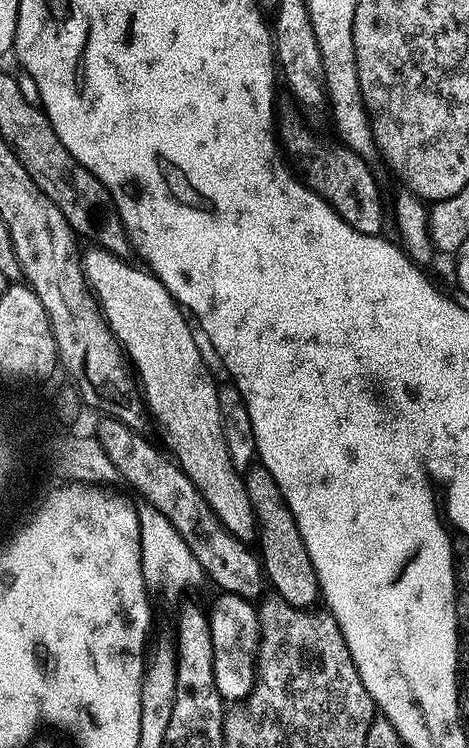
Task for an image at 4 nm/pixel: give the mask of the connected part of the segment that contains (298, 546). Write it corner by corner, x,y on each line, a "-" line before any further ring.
253,466
244,476
244,485
250,498
250,506
256,515
256,535
258,537
258,555
263,567
267,583
273,588
275,595
292,604
295,608
311,609
315,600
321,599
320,583
314,570
314,562
310,562
310,554
306,554
306,542
302,542
302,534
298,530
298,522
274,478
263,466

